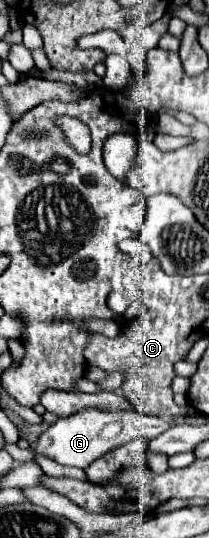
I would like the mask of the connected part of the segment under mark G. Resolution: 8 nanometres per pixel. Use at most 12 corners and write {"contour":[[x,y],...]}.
{"contour":[[82,410],[56,420],[32,452],[88,468],[166,418]]}

